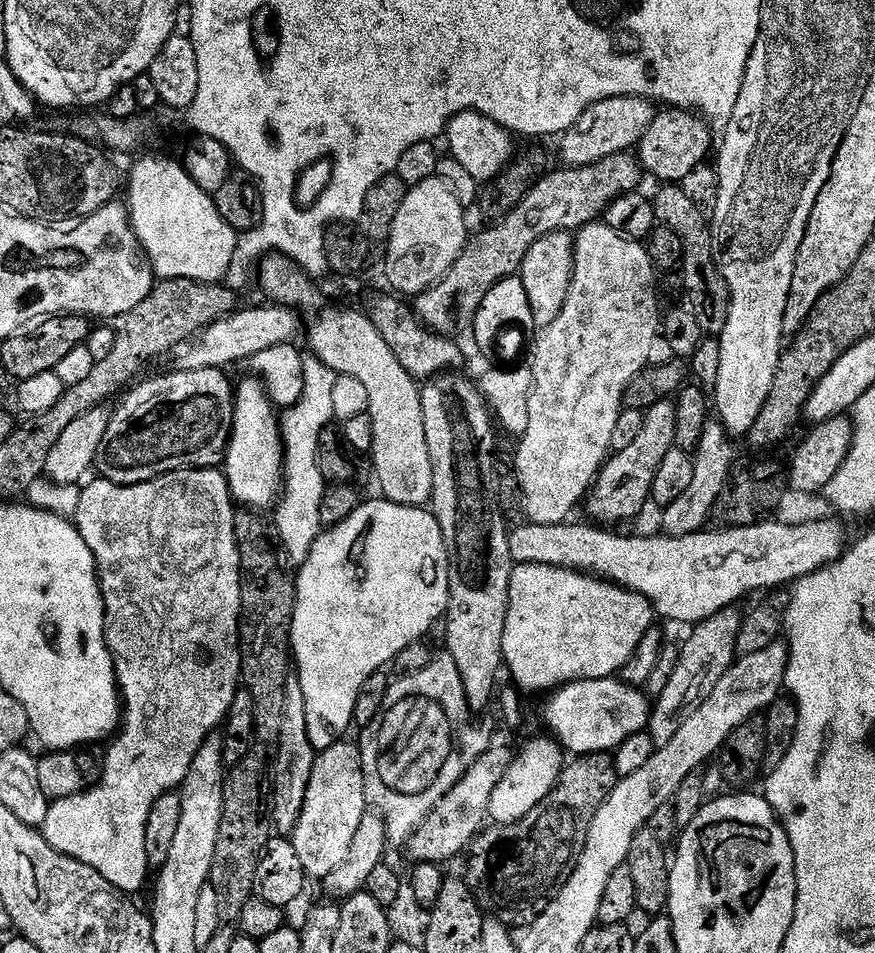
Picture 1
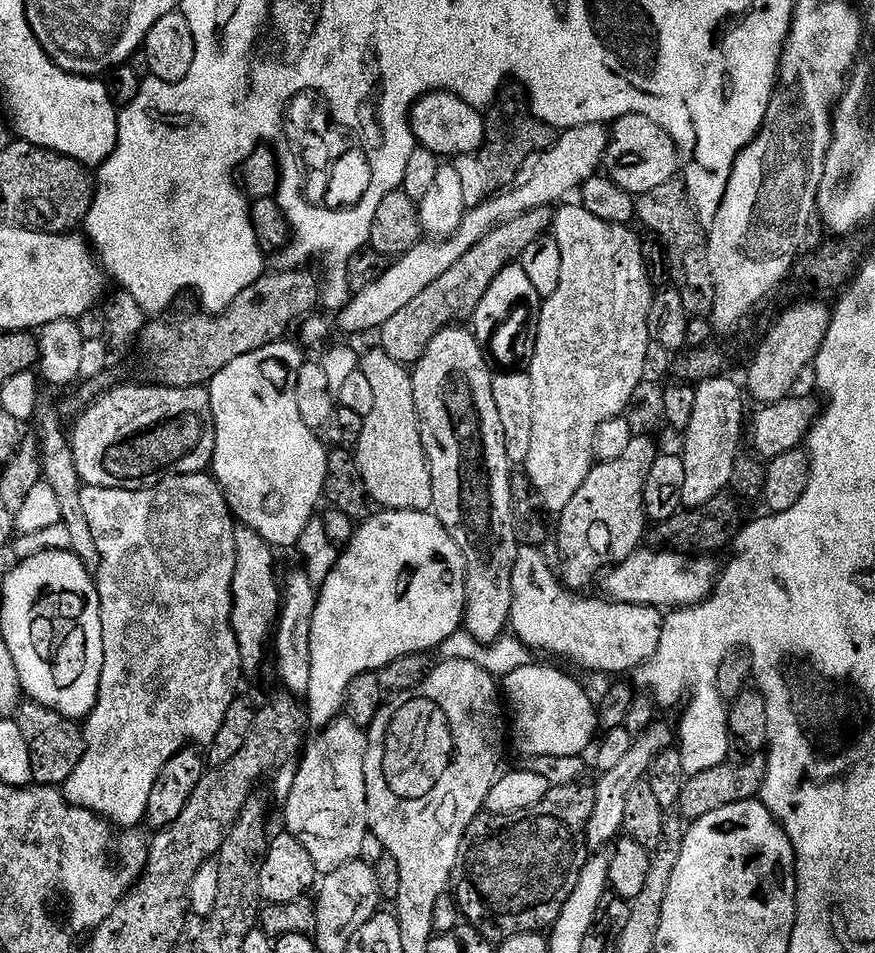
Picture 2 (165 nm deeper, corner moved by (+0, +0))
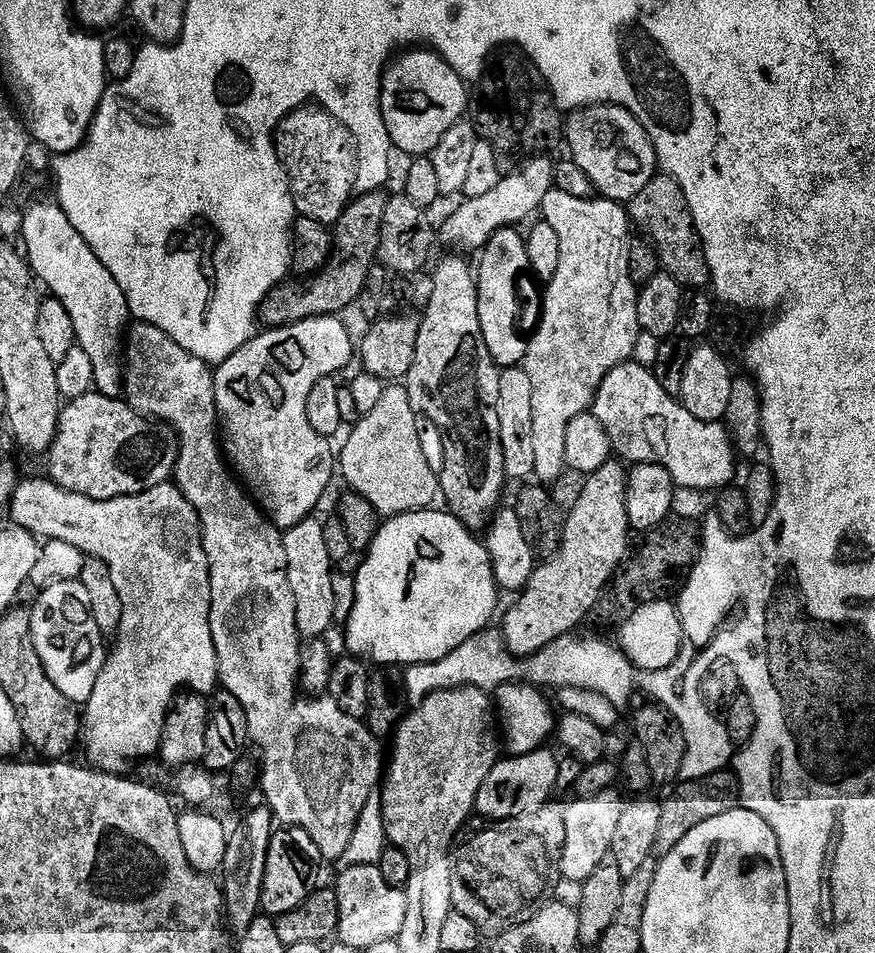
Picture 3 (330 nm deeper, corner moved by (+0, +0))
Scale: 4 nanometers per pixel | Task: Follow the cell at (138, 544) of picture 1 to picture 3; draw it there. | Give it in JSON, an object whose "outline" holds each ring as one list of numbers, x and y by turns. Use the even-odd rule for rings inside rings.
{"outline":[[48,478,43,480,21,479,16,485,16,492,12,495,10,509,12,508,11,523,17,528,24,528,37,538,45,541,61,540,70,546,74,546,78,551,84,553,85,557,93,560,106,562,110,566,110,578,114,578,114,587,118,589,118,598,122,598,122,626,117,630,114,637,116,649,107,653,102,670,94,682,94,694,90,694,87,704,82,708,82,748,88,751,87,763,91,767,113,774,123,773,124,767,131,762,132,756,153,756,160,750,160,735,164,718,168,713,168,707,172,704,172,699,179,693,187,690,197,694,212,694,217,691,220,675,218,674,218,660,214,650,214,640,210,634,210,570,208,559,204,553,204,538,200,530,200,515,190,506,190,502,182,494,182,490,176,487,175,483,169,482,159,484,142,494,133,496,119,496,113,500,95,500,86,498,82,494,74,494,70,490,60,488,59,485]]}

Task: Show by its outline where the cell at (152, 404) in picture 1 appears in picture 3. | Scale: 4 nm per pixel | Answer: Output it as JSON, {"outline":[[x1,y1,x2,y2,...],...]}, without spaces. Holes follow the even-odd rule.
{"outline":[[93,390,63,405,55,441,46,456,47,475,60,488,74,494,113,500,169,483,179,456,180,441,173,429,139,416,123,399,106,398]]}

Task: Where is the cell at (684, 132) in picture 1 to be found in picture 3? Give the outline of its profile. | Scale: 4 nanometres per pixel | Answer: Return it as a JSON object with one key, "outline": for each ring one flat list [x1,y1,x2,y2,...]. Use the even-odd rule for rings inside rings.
{"outline":[[601,102,575,109,567,117,563,139,568,139,570,158,582,166,593,189,605,200,632,201,658,175,656,151,646,130,625,108]]}

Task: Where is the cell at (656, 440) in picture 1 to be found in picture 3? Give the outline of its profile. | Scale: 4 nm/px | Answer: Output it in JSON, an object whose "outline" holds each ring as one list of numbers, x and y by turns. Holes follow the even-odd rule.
{"outline":[[619,459,607,460,598,470,594,470,589,476,583,477,584,485,572,504,572,509,567,509,564,522,564,533,560,549,548,560,537,563,532,577,528,579,528,585,515,597,512,609,504,616,504,628,502,635,504,644,514,656,533,656,540,652,550,642,558,638,575,633,576,628,596,608,600,595,605,595,606,589,612,583,612,576,620,568,620,563,630,551,628,536,628,515,626,514,626,490,628,489,629,469]]}

